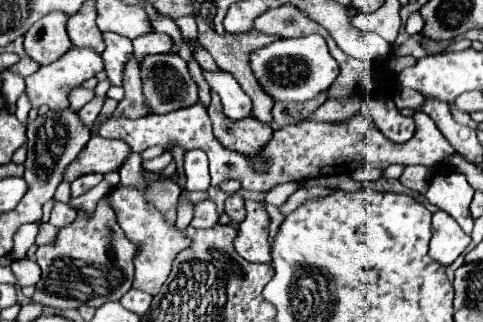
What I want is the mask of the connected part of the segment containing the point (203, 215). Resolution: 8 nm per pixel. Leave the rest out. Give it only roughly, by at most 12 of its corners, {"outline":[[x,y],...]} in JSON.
{"outline":[[215,202],[195,206],[191,226],[207,230],[219,220]]}

